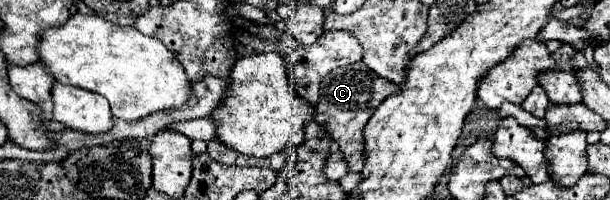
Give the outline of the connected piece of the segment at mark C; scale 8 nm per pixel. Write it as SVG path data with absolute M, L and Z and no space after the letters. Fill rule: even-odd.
M350 63L346 67L338 67L332 73L328 73L320 83L320 101L316 105L316 117L314 121L322 125L328 135L340 145L340 151L344 159L348 161L348 171L360 173L364 167L364 127L374 113L374 109L390 95L398 93L400 87L378 77L372 69L368 69L364 63Z

